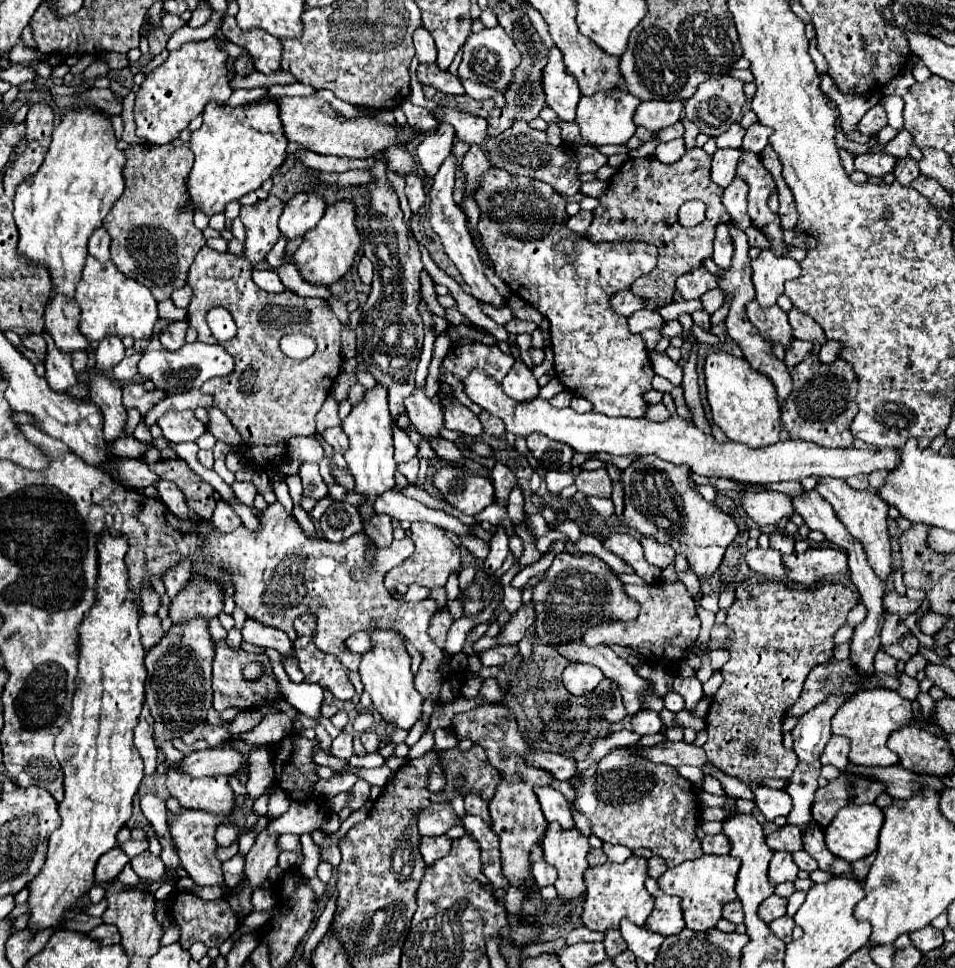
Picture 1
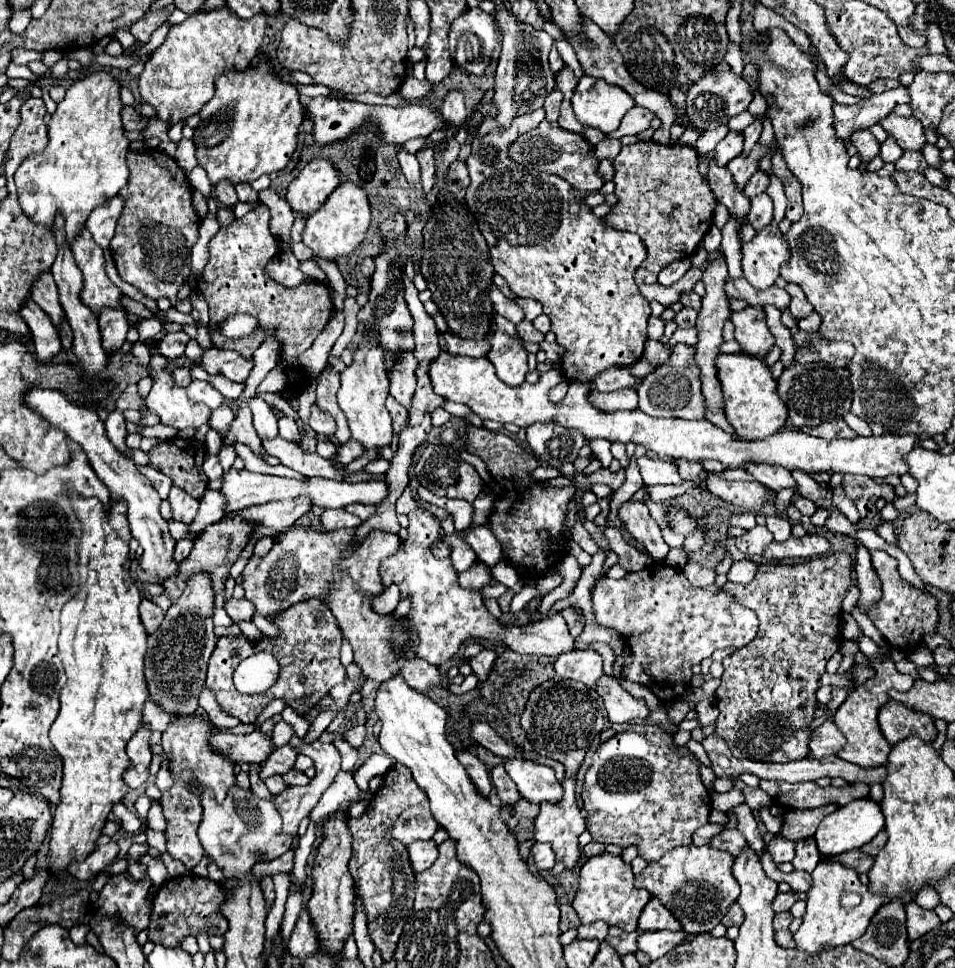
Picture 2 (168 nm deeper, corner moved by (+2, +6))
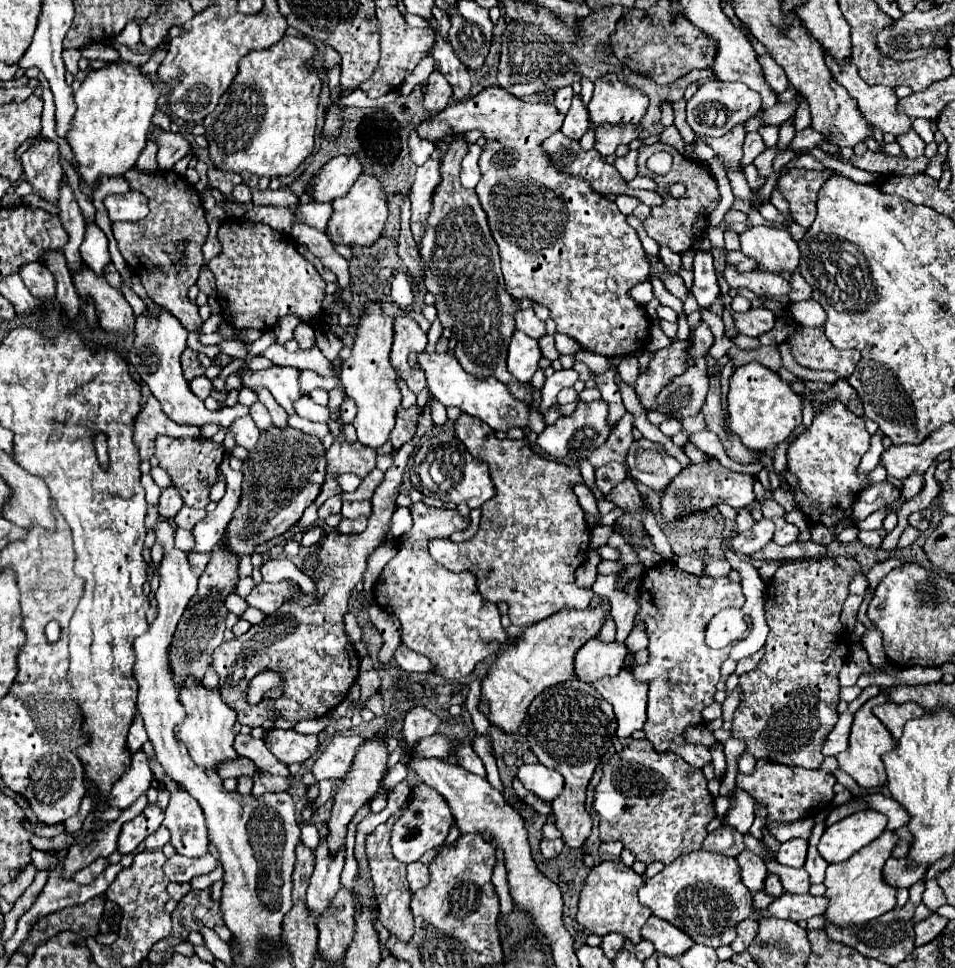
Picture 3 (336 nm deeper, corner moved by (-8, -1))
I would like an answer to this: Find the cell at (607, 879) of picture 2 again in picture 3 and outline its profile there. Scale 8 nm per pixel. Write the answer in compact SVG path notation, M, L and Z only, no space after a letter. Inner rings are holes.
M621 860L597 864L589 872L589 876L585 878L585 884L581 888L577 922L581 926L589 928L597 936L619 932L633 944L641 942L641 926L651 916L651 910L647 906L643 906L637 898L637 890L641 886L643 886L643 878L633 868L625 866Z

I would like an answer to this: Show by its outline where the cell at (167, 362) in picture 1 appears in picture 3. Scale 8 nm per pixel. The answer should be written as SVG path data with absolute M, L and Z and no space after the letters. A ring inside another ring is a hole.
M273 366L259 372L253 372L249 368L241 370L243 386L249 386L249 388L265 386L275 396L275 400L287 410L287 414L295 414L293 402L303 396L301 386L299 386L299 376L301 376L301 370L281 368L281 366Z

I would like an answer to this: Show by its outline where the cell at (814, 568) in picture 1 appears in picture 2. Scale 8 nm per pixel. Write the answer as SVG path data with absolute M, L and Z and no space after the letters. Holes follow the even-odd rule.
M805 535L801 539L789 537L783 543L773 541L771 547L767 547L765 557L771 561L783 561L783 559L811 559L821 557L831 551L831 545L821 535Z

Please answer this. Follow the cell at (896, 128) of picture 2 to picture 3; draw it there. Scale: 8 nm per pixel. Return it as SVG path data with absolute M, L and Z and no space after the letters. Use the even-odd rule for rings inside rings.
M827 54L827 64L835 80L857 100L859 112L871 124L895 136L905 134L909 128L912 128L912 120L909 120L909 116L901 116L901 112L897 110L897 96L893 88L867 86L857 74L857 67L853 66L851 60L843 68L839 68L837 62L831 60L831 56Z

